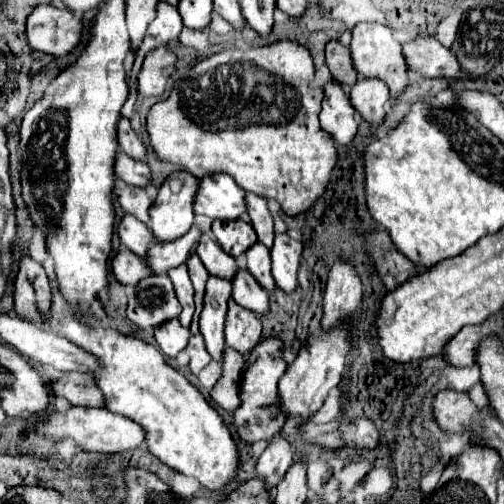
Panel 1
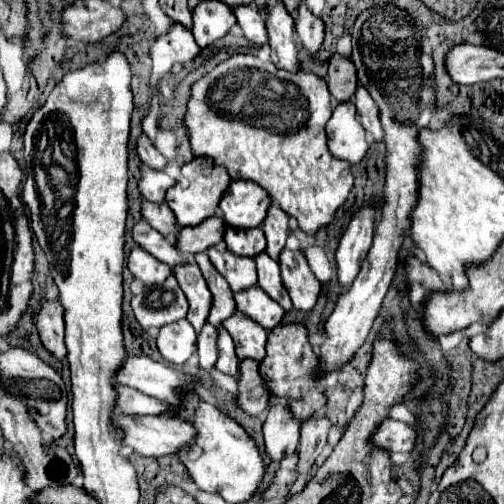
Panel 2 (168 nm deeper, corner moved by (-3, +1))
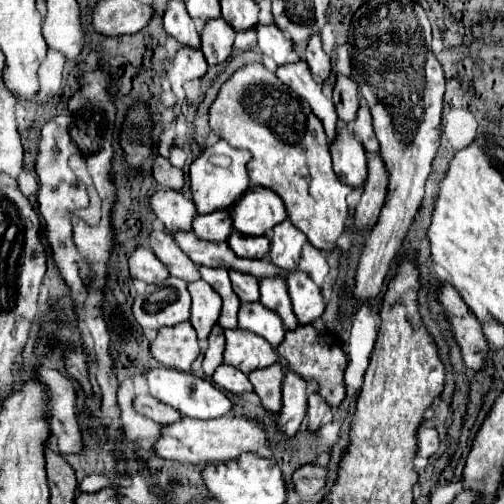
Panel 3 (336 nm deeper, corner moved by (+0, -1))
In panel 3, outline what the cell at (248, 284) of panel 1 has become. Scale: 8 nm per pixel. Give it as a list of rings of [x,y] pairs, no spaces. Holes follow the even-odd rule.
[[[261,302],[241,304],[239,328],[245,328],[249,332],[263,336],[273,348],[277,348],[285,336],[285,328],[283,328],[283,322],[279,320],[279,314],[271,312],[269,308],[263,308]]]

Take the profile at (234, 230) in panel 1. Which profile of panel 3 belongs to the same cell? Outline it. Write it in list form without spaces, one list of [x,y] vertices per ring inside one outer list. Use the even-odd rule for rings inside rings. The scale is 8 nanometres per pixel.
[[[231,232],[227,242],[241,258],[263,258],[269,252],[269,240],[265,236],[243,236],[241,232]]]

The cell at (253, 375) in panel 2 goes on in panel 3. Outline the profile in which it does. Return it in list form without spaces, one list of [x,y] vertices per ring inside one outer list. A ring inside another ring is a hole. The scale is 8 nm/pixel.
[[[281,364],[257,368],[249,374],[253,392],[261,398],[261,406],[271,414],[277,414],[281,410],[281,378],[283,378]]]

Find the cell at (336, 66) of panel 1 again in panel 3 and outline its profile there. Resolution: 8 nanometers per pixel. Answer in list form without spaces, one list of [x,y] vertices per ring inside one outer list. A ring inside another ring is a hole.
[[[337,74],[333,86],[333,104],[335,110],[339,112],[341,122],[351,122],[355,118],[359,108],[359,98],[357,98],[357,82],[351,76]]]

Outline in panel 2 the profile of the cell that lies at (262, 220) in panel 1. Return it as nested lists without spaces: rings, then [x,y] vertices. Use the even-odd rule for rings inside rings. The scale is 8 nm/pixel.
[[[272,206],[272,208],[270,208],[270,214],[266,216],[266,222],[264,222],[262,230],[264,230],[266,240],[268,240],[266,254],[278,262],[280,252],[282,252],[282,248],[284,248],[284,244],[286,244],[288,234],[290,234],[288,214],[286,214],[282,208]]]

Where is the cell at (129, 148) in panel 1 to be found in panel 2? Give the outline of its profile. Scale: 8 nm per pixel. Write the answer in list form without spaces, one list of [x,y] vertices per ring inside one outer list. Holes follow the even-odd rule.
[[[142,134],[138,138],[138,146],[136,146],[136,152],[142,160],[142,164],[146,164],[148,168],[154,168],[154,170],[164,170],[164,166],[168,164],[168,160],[154,148],[154,144],[148,140],[146,134]]]

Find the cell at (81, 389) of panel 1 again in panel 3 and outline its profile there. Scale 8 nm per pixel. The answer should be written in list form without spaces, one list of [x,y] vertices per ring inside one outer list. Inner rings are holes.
[[[147,394],[133,398],[133,410],[151,418],[157,424],[171,424],[181,418],[181,414],[175,412],[175,408],[169,408],[167,404],[161,404],[159,400],[155,400],[153,396],[147,396]]]

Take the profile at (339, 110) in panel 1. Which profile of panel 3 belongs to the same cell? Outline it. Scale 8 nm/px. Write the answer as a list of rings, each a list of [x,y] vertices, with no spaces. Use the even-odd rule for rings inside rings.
[[[339,124],[339,140],[335,140],[335,144],[329,144],[329,148],[333,158],[333,170],[339,180],[351,188],[361,190],[367,178],[365,148],[363,144],[359,144],[347,124]]]

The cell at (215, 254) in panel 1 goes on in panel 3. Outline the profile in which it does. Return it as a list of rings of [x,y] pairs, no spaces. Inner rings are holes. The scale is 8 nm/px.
[[[229,270],[229,276],[231,276],[233,290],[241,302],[259,300],[259,282],[255,280],[255,276],[245,274],[245,272],[237,272],[237,270]]]

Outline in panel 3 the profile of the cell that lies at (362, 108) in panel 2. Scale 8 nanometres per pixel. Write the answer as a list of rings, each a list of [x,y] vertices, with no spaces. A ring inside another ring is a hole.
[[[361,100],[357,118],[353,120],[351,128],[353,128],[355,136],[363,142],[363,146],[365,146],[367,152],[377,152],[377,150],[379,150],[379,142],[377,142],[377,138],[375,138],[373,124],[371,124],[371,114],[369,114],[369,108],[367,108],[367,104],[365,104],[363,100]]]

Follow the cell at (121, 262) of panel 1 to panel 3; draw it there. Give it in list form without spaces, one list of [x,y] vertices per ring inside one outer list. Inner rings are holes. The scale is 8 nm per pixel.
[[[139,246],[131,254],[131,258],[129,258],[129,272],[131,272],[133,278],[143,280],[147,284],[155,284],[155,282],[165,280],[169,276],[167,266],[157,260],[157,256],[153,254],[151,248],[143,248],[143,246]]]

